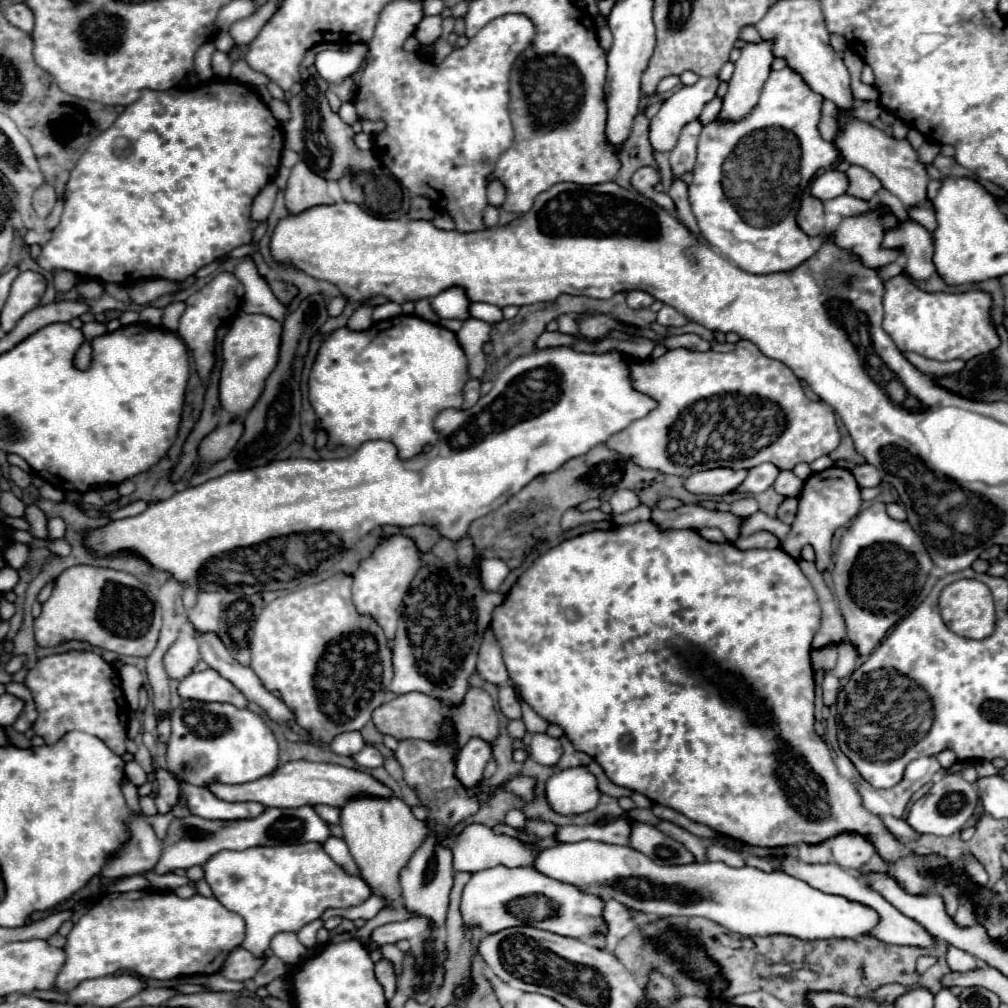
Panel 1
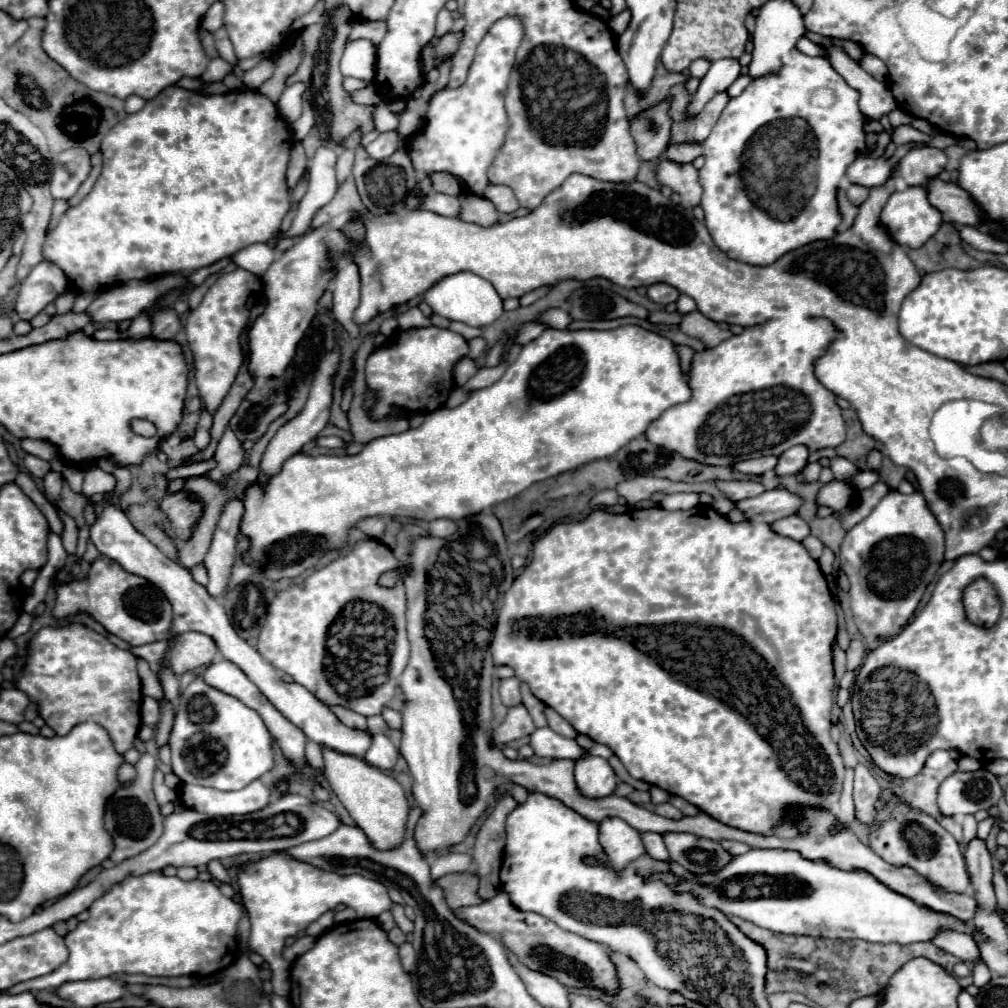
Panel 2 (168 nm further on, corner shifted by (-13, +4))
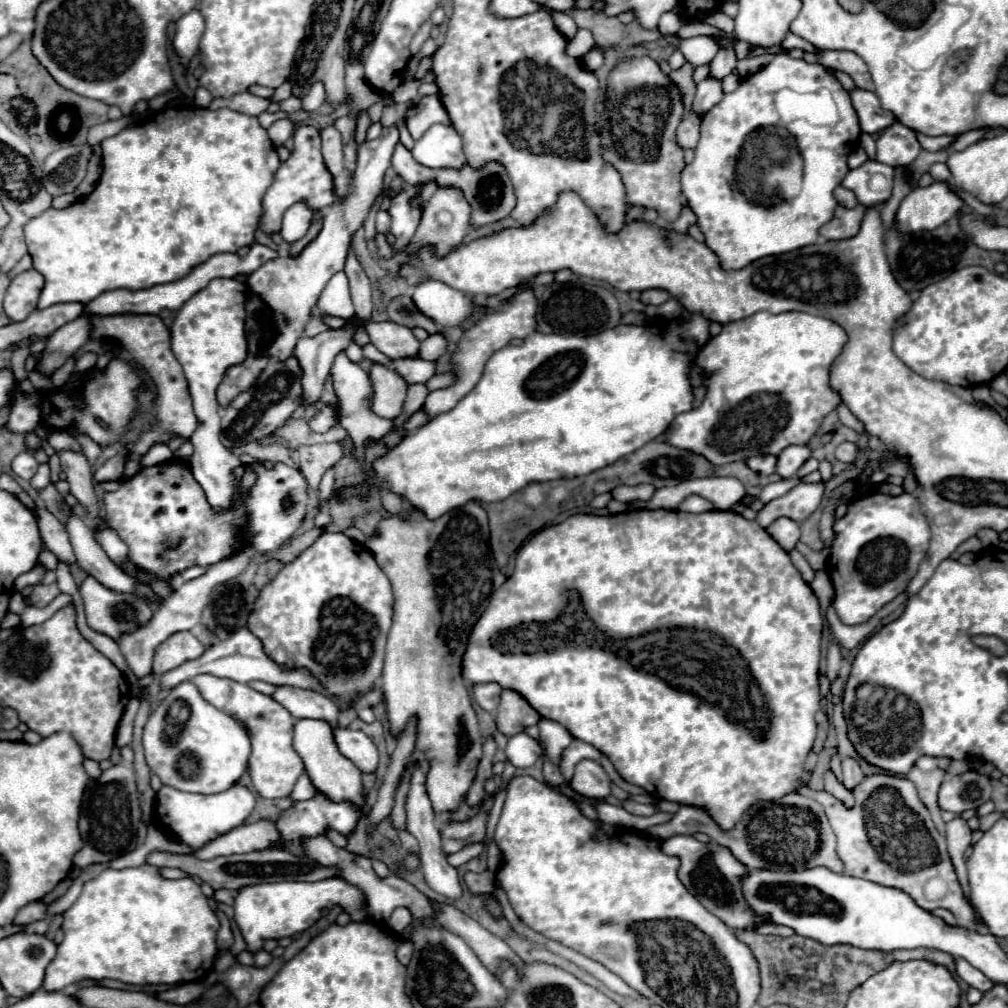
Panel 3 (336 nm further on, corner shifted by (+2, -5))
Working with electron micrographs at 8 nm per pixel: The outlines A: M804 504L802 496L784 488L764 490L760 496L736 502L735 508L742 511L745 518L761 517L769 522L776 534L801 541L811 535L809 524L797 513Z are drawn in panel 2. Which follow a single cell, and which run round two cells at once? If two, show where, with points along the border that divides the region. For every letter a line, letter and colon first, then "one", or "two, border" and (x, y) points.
A: two, border (797, 513), (780, 517), (771, 525)

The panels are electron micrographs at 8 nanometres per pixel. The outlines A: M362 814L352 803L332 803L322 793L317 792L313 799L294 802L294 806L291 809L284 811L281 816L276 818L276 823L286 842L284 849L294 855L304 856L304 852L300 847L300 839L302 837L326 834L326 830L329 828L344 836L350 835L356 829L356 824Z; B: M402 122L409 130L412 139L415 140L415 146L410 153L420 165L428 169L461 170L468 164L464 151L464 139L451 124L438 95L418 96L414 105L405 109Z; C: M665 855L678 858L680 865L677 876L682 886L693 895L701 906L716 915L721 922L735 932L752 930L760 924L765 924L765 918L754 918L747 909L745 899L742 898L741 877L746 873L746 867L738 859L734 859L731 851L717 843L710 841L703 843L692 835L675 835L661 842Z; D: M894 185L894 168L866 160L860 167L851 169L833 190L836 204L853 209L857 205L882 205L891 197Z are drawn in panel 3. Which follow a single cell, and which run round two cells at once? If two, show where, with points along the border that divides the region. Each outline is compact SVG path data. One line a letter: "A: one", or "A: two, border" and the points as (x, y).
A: one
B: two, border (450, 124), (433, 123), (415, 140)
C: one
D: two, border (840, 186), (848, 188), (860, 204)

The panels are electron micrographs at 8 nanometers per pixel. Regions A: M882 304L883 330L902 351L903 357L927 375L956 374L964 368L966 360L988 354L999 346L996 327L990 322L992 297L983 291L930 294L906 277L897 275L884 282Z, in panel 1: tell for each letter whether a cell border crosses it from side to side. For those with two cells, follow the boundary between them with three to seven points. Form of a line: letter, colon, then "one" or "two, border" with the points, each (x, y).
A: two, border (902, 351), (915, 351), (933, 359), (949, 360), (959, 358), (964, 361)

